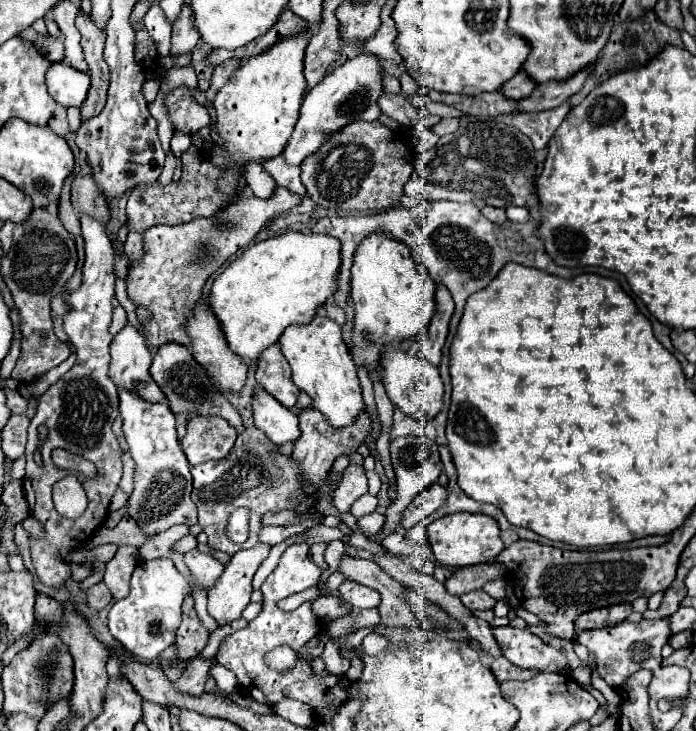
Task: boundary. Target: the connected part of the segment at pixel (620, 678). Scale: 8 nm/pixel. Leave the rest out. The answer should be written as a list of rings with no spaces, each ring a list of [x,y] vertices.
[[[641,620],[637,624],[621,622],[611,628],[587,630],[575,634],[573,642],[587,646],[587,650],[595,656],[599,676],[613,688],[619,688],[633,672],[647,668],[655,670],[659,666],[659,652],[669,640],[669,620]]]

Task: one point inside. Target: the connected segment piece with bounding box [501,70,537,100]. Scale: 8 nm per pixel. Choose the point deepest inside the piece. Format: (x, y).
(520, 86)

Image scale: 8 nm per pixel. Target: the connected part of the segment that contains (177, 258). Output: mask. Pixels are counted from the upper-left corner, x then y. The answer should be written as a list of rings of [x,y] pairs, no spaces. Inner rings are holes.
[[[277,188],[275,194],[267,200],[241,196],[217,218],[195,218],[179,226],[151,226],[151,230],[143,232],[143,256],[137,266],[129,268],[125,282],[129,300],[137,306],[145,306],[151,312],[151,318],[141,322],[141,334],[145,336],[147,346],[151,350],[157,350],[167,342],[187,346],[189,336],[183,332],[183,326],[189,316],[189,308],[199,298],[199,290],[203,288],[207,278],[217,272],[239,248],[247,246],[263,226],[267,226],[273,218],[291,210],[299,202],[299,196],[291,194],[285,188]],[[199,246],[205,246],[209,250],[209,258],[197,268],[197,264],[193,262]]]

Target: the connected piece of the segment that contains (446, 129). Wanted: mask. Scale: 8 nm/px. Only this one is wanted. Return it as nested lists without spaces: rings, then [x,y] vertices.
[[[443,118],[437,126],[433,126],[433,132],[437,134],[437,136],[443,136],[443,134],[451,134],[451,132],[455,132],[459,128],[459,120],[453,120],[453,118]]]

